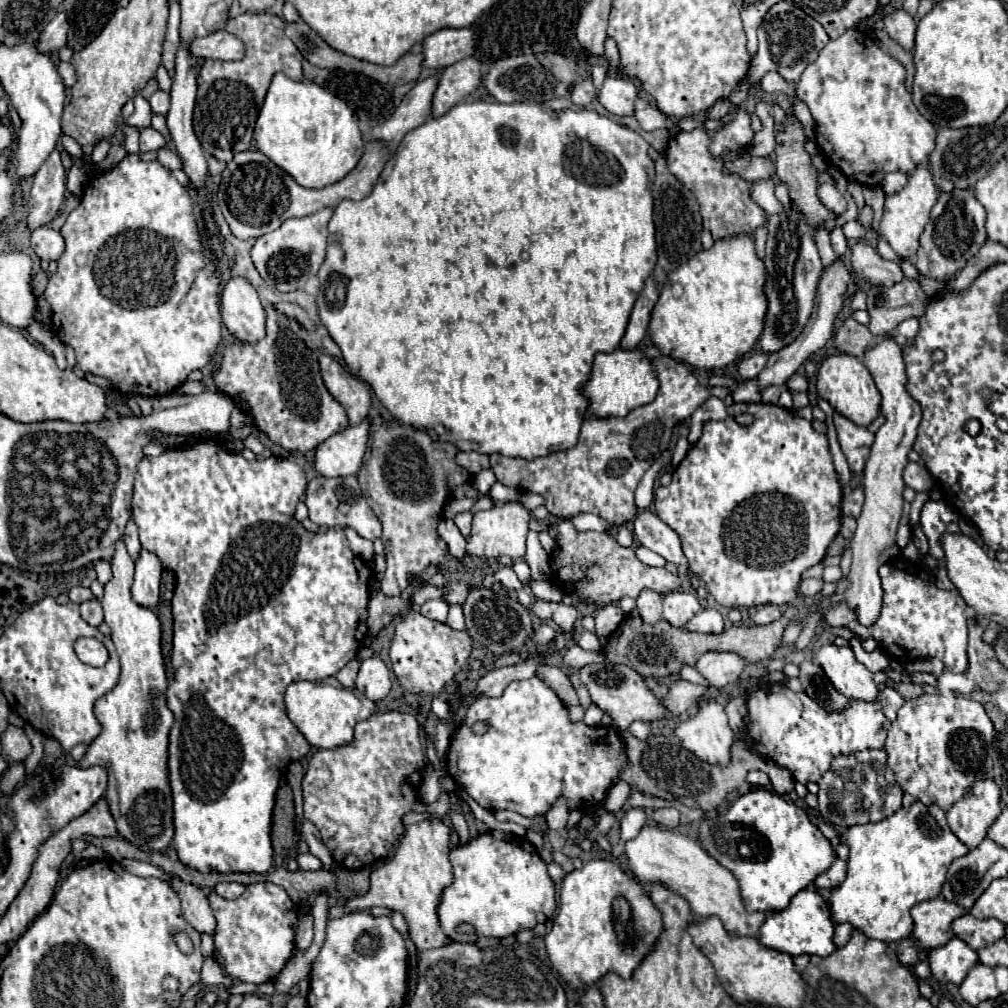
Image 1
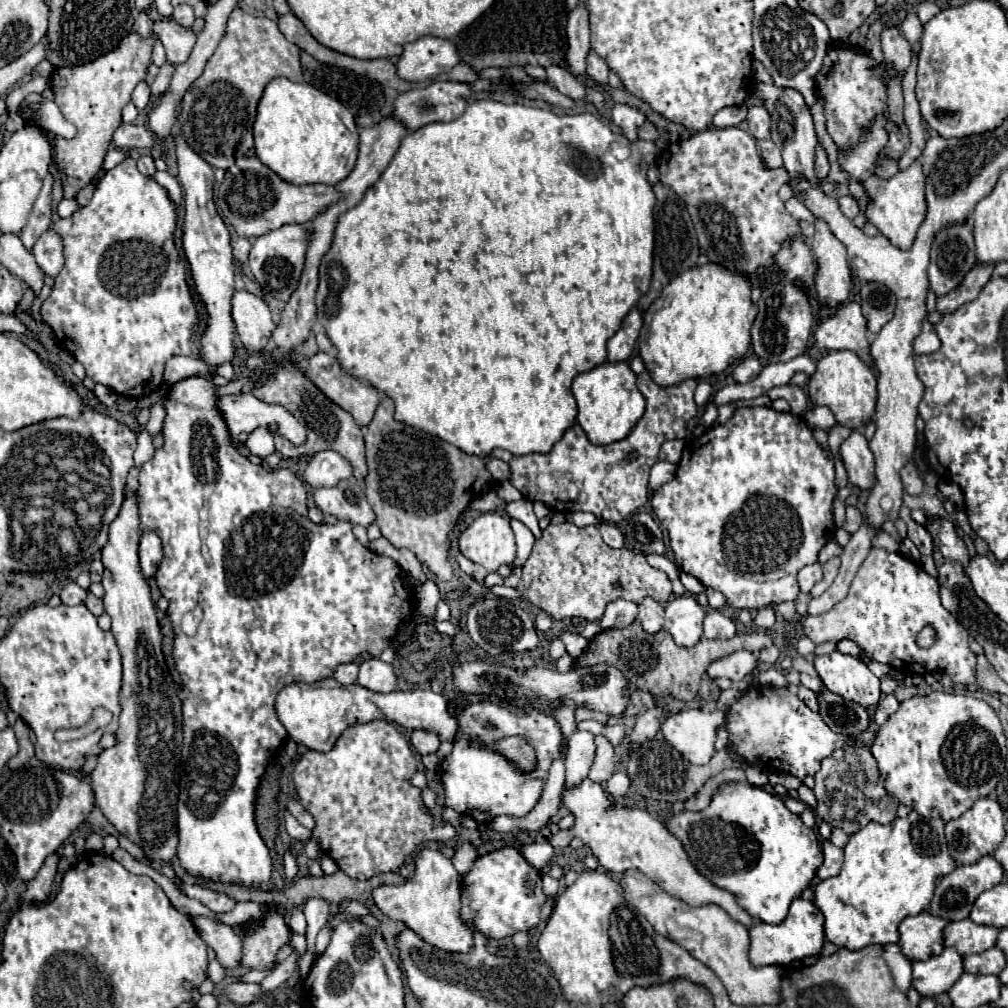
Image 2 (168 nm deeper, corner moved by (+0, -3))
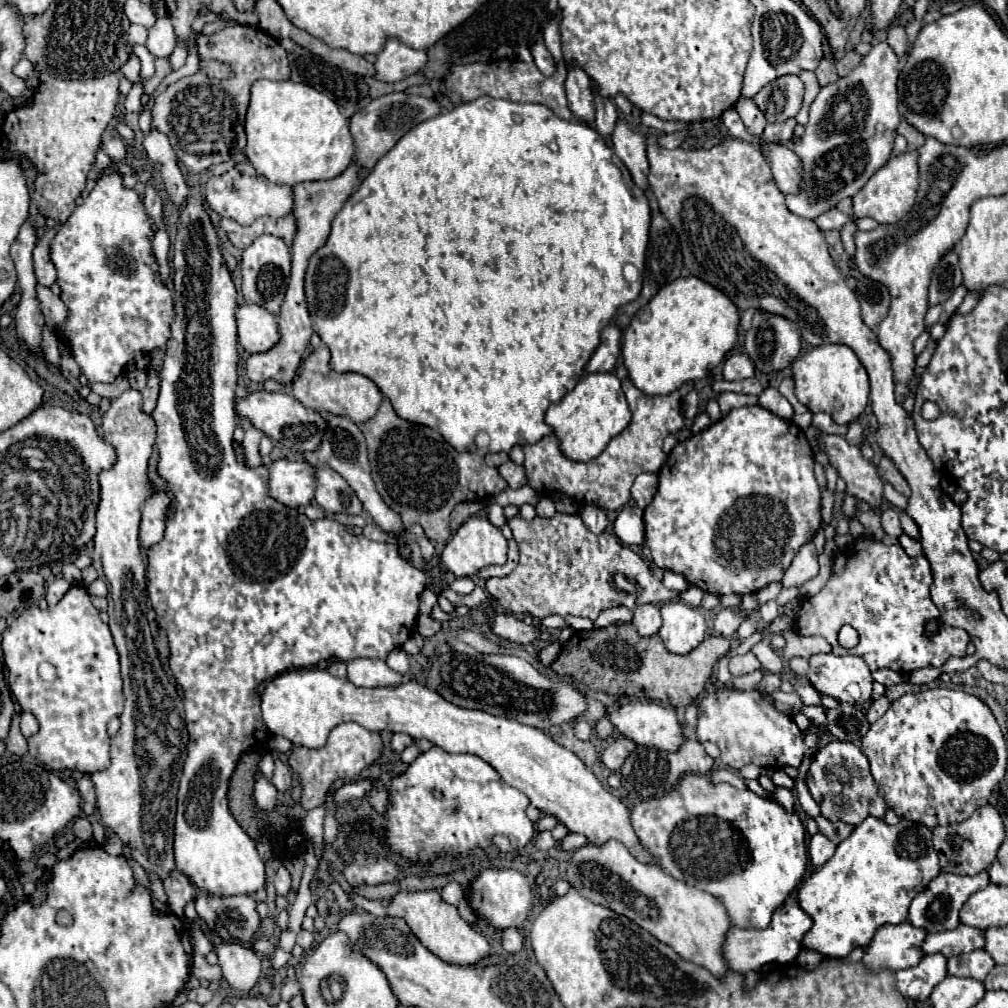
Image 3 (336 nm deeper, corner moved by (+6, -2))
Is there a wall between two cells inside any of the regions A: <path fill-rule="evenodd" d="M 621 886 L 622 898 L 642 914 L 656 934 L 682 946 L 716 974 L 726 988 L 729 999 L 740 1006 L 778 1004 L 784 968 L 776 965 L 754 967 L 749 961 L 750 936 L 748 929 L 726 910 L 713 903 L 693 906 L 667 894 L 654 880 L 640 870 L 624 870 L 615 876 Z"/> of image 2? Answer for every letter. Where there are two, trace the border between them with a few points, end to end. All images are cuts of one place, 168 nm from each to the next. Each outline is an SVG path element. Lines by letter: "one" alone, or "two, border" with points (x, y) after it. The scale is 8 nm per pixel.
A: one

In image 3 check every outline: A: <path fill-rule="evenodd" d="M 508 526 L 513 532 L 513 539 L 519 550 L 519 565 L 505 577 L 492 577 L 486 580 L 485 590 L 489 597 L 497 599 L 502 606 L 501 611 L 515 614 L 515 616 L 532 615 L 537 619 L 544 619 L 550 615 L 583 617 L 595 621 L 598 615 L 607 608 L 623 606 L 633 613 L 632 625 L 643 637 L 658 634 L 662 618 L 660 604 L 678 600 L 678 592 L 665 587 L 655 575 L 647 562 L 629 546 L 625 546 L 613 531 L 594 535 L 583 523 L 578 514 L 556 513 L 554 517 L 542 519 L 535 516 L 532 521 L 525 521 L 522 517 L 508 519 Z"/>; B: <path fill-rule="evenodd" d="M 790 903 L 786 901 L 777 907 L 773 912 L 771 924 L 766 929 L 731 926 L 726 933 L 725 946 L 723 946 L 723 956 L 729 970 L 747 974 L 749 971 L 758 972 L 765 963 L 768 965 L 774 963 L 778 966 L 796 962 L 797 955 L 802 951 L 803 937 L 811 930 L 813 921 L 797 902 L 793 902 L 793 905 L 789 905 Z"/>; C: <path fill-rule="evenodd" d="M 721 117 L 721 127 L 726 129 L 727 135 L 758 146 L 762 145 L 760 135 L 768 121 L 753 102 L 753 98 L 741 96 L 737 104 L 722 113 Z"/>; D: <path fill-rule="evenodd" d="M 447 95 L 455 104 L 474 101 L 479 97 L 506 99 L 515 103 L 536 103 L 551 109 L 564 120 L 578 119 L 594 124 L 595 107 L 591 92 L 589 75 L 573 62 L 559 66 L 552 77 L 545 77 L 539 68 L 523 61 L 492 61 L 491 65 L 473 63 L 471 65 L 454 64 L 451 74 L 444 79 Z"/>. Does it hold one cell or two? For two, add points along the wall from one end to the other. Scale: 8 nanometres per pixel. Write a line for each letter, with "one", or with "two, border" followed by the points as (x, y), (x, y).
A: two, border (659, 606), (652, 603), (639, 604), (632, 612)
B: one
C: two, border (734, 107), (744, 128), (753, 136), (759, 137)
D: two, border (565, 66), (563, 86), (567, 105), (573, 118)

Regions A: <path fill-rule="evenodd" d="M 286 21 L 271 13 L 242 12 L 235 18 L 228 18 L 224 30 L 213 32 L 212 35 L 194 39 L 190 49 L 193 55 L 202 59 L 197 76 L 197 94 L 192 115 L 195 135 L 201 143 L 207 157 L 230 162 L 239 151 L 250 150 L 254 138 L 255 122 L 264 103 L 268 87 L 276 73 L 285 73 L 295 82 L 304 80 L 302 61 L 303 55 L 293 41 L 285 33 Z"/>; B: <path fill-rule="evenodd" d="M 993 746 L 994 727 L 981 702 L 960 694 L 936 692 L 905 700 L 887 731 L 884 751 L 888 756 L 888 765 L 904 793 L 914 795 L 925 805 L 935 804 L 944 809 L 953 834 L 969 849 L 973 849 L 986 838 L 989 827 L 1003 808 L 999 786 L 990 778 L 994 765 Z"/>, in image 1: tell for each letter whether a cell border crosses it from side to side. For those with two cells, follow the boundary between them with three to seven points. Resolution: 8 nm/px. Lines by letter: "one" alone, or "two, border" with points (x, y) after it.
A: two, border (223, 30), (228, 30), (243, 43), (244, 55), (232, 61), (202, 60)
B: two, border (989, 778), (975, 780), (968, 790), (946, 812)

